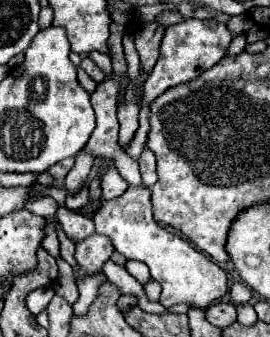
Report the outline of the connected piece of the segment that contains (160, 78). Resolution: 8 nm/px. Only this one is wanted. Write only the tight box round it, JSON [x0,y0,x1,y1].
[125,18,233,161]

